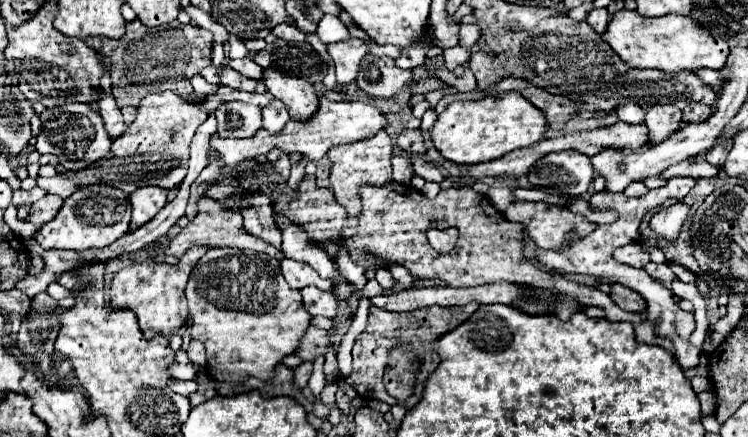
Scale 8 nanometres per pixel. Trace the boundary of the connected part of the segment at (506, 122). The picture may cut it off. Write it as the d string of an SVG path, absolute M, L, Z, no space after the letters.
M507 91L481 101L453 101L437 117L431 129L435 149L453 163L483 163L503 157L505 153L533 145L547 133L547 117L521 93Z

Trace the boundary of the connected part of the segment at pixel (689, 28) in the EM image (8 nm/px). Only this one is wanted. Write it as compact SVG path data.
M621 9L613 15L613 21L609 23L609 29L603 35L603 41L611 45L611 49L623 57L623 61L629 61L635 69L661 69L669 73L677 73L683 69L697 71L697 69L723 69L727 55L729 55L729 43L725 37L713 37L709 29L693 21L693 17L685 15L665 15L647 19L641 17L637 11Z

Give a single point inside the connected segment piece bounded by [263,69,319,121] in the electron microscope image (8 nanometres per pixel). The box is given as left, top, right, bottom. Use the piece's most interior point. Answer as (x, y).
(299, 97)

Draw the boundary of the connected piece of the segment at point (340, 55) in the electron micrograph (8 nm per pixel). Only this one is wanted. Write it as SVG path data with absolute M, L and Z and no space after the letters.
M349 37L339 43L329 43L327 51L337 67L337 81L349 85L357 77L361 57L367 53L367 43L359 37Z

